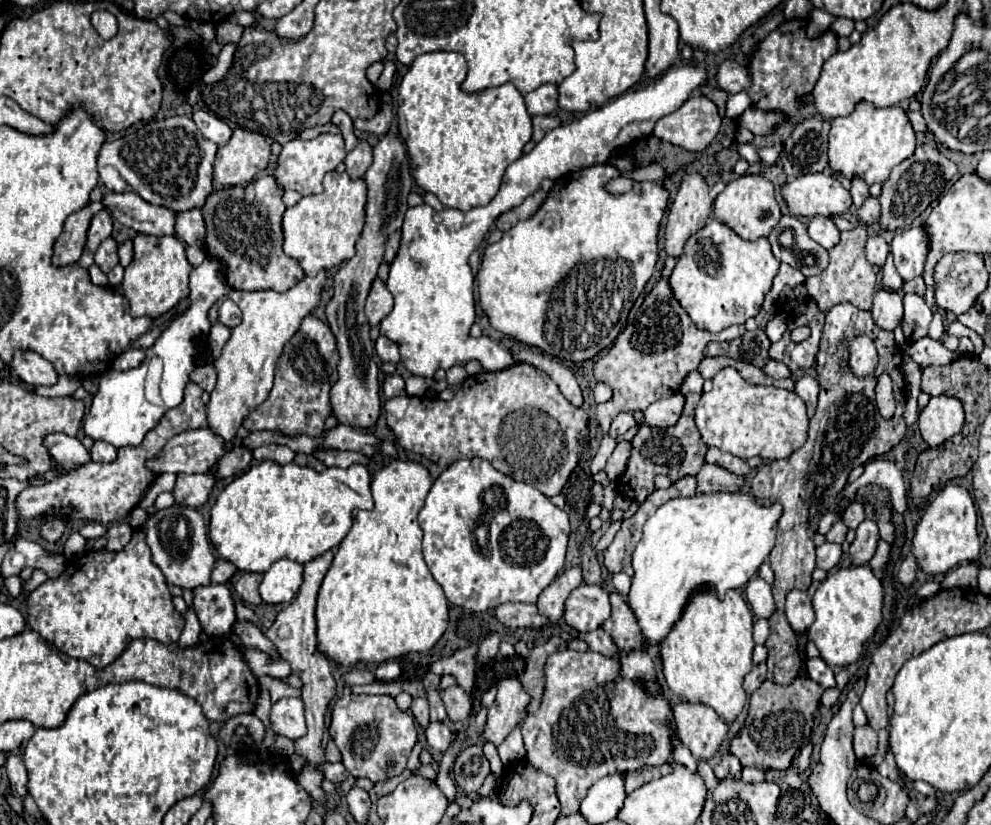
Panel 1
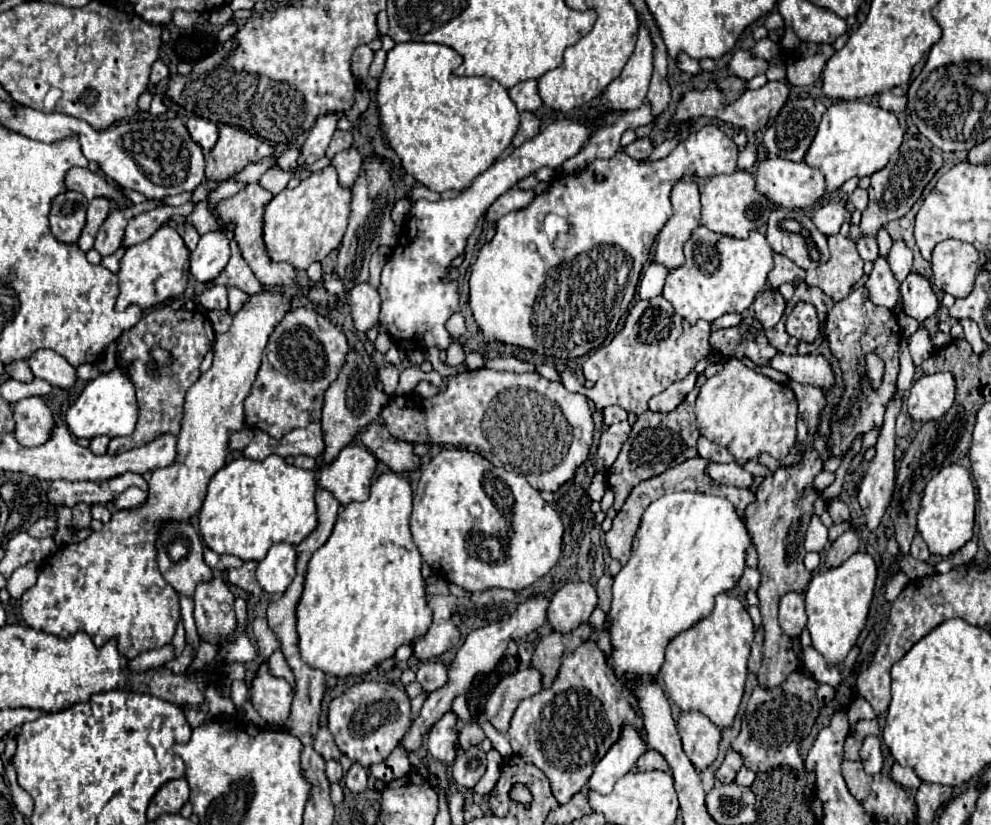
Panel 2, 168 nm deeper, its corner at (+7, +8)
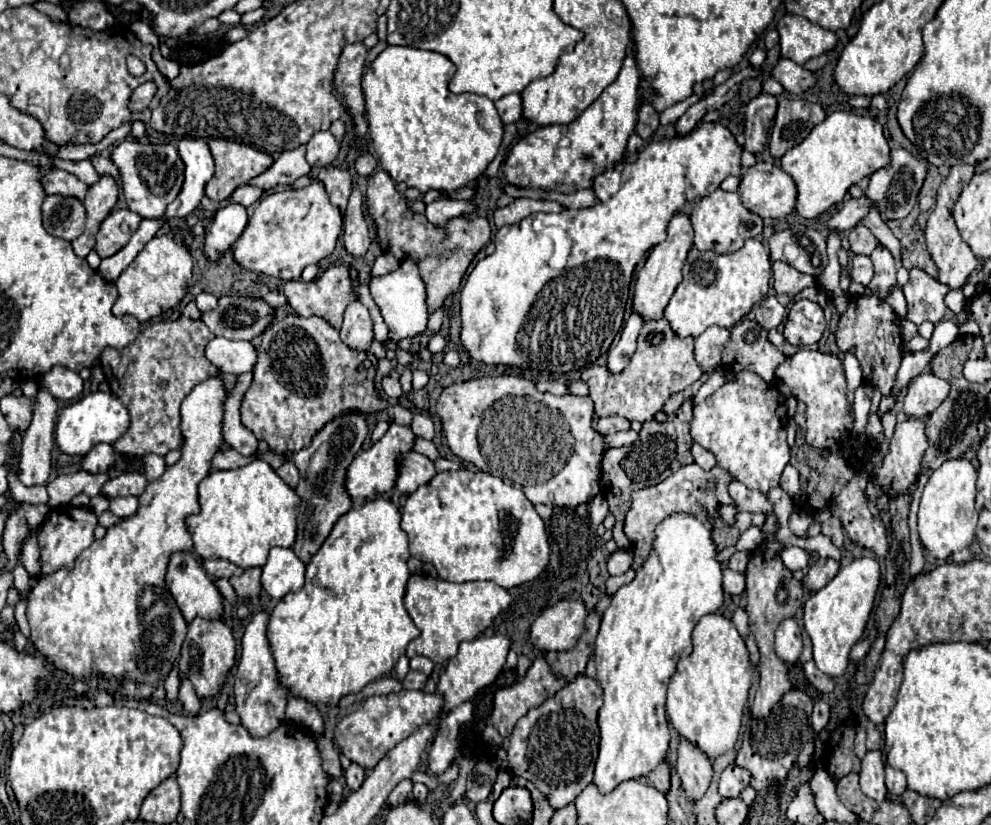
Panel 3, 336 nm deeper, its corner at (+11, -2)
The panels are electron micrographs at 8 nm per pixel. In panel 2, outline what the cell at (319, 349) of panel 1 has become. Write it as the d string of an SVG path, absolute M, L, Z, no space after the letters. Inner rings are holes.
M294 308L270 334L262 366L244 400L246 422L280 440L294 428L320 420L324 392L338 378L350 350L346 334L314 308Z

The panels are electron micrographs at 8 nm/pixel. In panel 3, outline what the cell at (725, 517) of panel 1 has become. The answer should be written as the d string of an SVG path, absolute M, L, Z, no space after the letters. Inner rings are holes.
M688 512L670 514L656 526L650 554L642 568L636 572L636 578L614 594L610 606L602 616L594 648L598 670L596 680L604 690L604 706L598 712L600 754L594 770L594 784L598 786L600 794L610 794L624 780L646 776L666 756L670 742L670 730L664 710L668 680L676 670L678 658L692 652L690 636L700 618L710 612L718 612L718 608L724 604L724 564L720 564L716 556L718 550L712 538L712 530L704 522Z

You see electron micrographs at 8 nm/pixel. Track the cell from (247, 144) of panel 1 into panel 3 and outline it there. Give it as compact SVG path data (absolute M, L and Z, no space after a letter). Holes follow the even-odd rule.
M214 138L208 144L216 162L216 172L204 190L212 200L224 200L238 186L244 186L250 178L262 174L274 162L270 154L234 140Z

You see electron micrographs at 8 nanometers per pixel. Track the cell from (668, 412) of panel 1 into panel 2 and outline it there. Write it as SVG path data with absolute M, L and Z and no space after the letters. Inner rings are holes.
M692 372L692 374L686 376L684 380L674 382L674 384L668 386L664 392L656 394L656 396L650 400L650 410L652 410L652 412L672 412L672 410L684 400L684 396L694 388L696 376L698 376L698 374Z

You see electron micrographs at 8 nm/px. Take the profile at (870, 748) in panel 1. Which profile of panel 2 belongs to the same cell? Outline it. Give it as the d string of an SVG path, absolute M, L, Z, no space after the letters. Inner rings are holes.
M868 736L862 744L860 750L864 772L866 774L878 774L882 770L882 750L880 750L880 740L876 736Z

